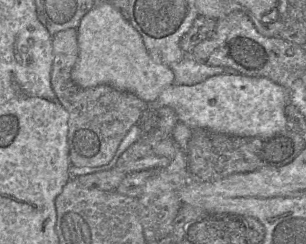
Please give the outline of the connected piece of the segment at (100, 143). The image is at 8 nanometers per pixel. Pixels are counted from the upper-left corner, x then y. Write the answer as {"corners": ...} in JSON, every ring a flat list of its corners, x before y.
{"corners":[[77,28,62,30,53,35,52,47,51,86,69,114,67,138,70,163,75,167,106,165,113,159,131,127,138,124,149,104,132,93,118,90,110,85,82,88,73,82,71,72,79,55]]}

